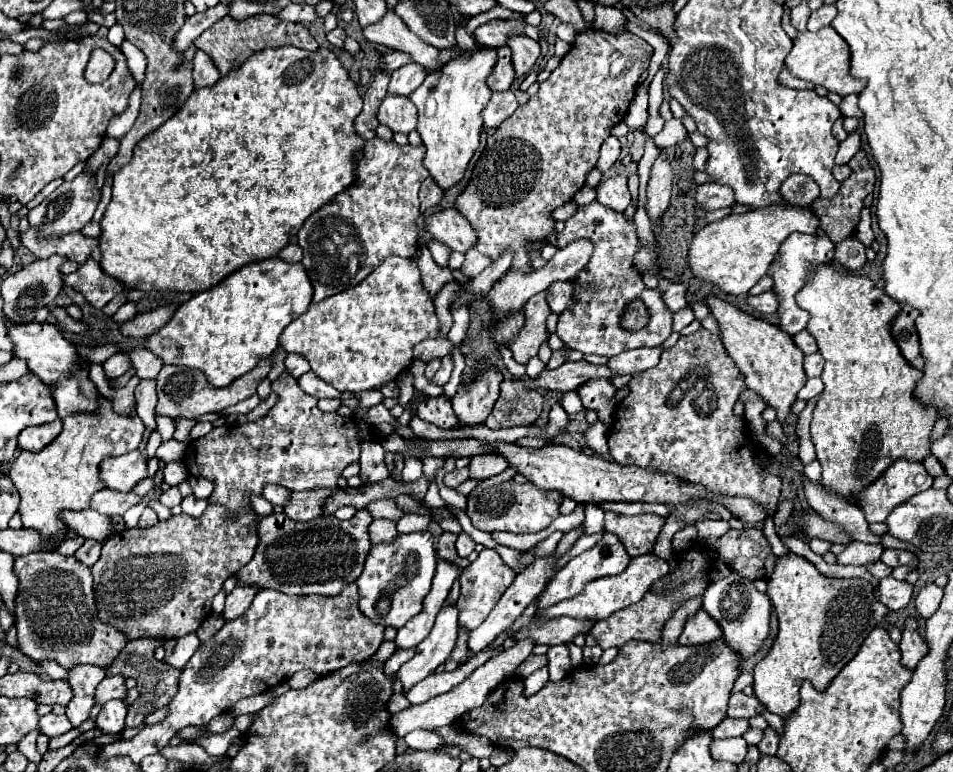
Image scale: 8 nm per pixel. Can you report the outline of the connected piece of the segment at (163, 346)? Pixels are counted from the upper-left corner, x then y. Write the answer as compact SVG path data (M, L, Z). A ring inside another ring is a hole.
M279 257L261 259L243 265L241 269L225 277L219 285L201 291L193 295L189 301L185 301L163 329L145 337L145 349L161 357L163 363L173 363L203 371L213 387L227 387L231 381L251 371L261 359L269 357L275 351L283 329L309 309L311 299L313 299L313 285L301 263L291 265Z

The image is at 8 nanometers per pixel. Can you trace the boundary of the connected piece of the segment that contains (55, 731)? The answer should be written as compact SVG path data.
M49 713L49 715L45 715L45 717L39 719L39 729L47 737L57 737L57 735L63 735L63 733L71 731L73 725L67 721L67 715L59 717L59 715Z

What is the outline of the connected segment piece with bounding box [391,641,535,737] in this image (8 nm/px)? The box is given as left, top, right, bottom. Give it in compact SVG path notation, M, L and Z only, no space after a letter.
M517 641L515 647L511 649L505 649L503 653L491 657L485 665L481 665L479 669L475 669L461 685L457 685L455 689L451 689L449 693L443 693L443 695L437 695L433 699L429 699L427 703L421 703L421 705L411 705L409 709L401 711L401 713L395 713L391 717L391 727L395 731L397 737L405 737L409 731L413 729L435 729L435 727L443 727L443 725L449 725L455 721L455 717L463 715L467 709L473 709L473 707L479 707L483 701L485 701L485 695L495 689L495 685L507 681L507 677L511 677L515 673L515 669L531 655L531 649L533 649L533 641Z

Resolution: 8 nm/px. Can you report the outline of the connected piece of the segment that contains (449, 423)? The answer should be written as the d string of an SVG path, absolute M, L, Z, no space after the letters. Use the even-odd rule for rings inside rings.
M445 395L427 397L425 401L421 401L417 407L417 415L441 429L451 429L451 427L459 425L459 419L455 417L455 413L451 409L451 401Z

